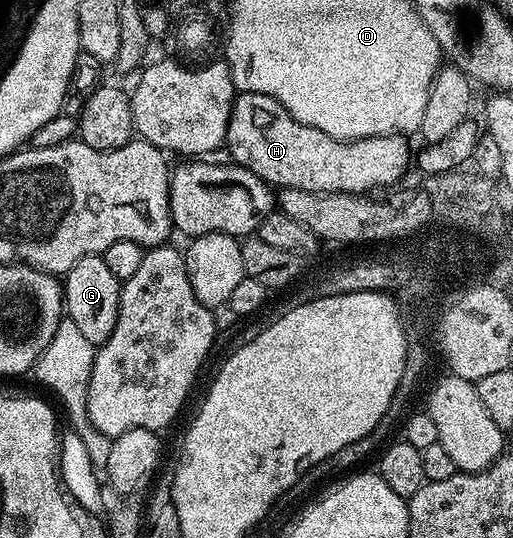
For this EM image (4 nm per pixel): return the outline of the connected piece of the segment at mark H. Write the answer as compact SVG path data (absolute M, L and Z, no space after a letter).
M244 91L236 94L235 104L229 117L229 129L225 151L240 167L248 167L256 177L275 189L296 187L302 191L317 191L324 195L335 195L338 191L349 195L375 193L380 189L391 189L407 171L407 143L402 134L378 135L368 139L344 141L334 139L321 129L301 125L273 97L261 93Z

